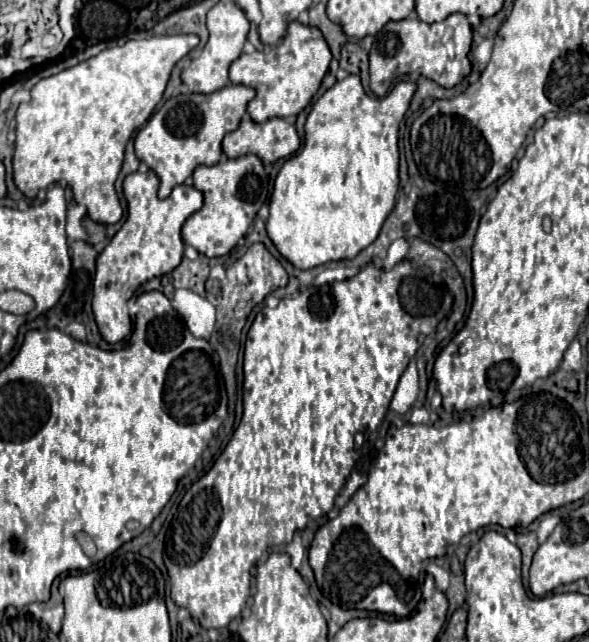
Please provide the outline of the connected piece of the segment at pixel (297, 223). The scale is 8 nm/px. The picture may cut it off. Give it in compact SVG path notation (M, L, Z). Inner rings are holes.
M349 74L313 104L305 122L305 144L301 152L285 160L275 178L269 202L271 214L267 220L269 238L295 268L307 270L327 262L355 258L377 238L385 218L395 206L399 190L399 124L415 90L415 82L399 82L387 96L371 98L365 94L359 76Z

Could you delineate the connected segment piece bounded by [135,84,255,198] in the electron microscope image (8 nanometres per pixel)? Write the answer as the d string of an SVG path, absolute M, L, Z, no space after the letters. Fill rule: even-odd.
M227 84L211 94L177 94L171 96L137 132L135 154L143 160L159 178L159 198L167 198L171 190L183 184L197 166L217 164L221 158L221 140L227 132L233 132L247 102L255 98L255 90L247 86Z

